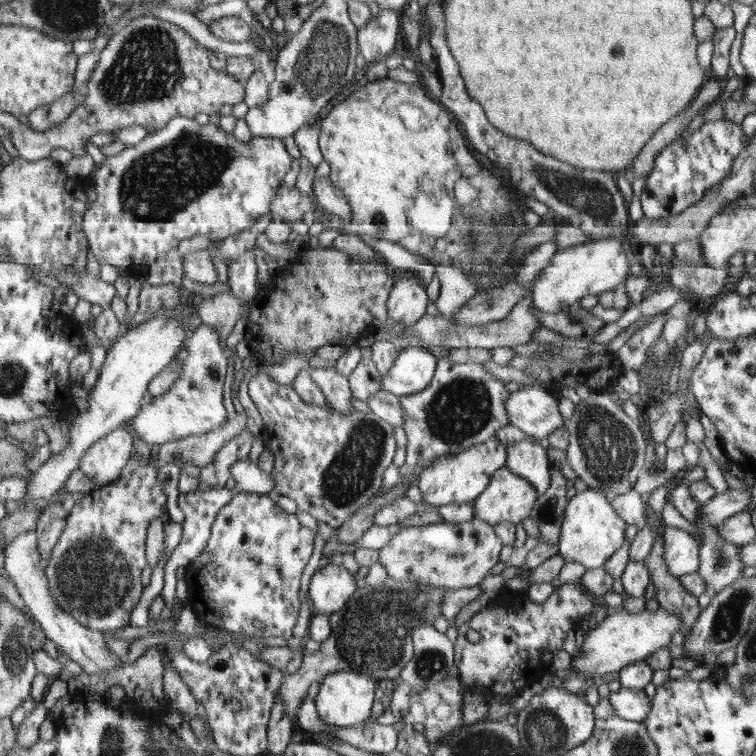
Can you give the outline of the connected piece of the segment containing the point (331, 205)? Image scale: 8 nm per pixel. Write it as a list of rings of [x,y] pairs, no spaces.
[[[330,176],[315,178],[313,193],[316,195],[317,204],[320,207],[350,224],[351,217],[353,217],[351,204],[349,204],[349,200],[343,195],[341,189],[331,183]]]

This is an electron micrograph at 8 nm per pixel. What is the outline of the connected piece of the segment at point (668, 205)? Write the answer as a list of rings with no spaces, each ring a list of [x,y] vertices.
[[[726,118],[707,121],[691,136],[677,138],[655,160],[655,168],[645,182],[640,196],[643,216],[651,220],[661,220],[682,214],[703,200],[710,189],[714,189],[723,179],[731,175],[734,162],[743,149],[744,133],[740,124]]]

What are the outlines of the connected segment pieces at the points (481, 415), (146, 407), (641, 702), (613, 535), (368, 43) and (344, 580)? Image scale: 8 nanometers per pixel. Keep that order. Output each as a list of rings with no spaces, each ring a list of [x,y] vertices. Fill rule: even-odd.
[[[448,357],[441,358],[429,387],[417,394],[400,397],[401,406],[405,411],[404,428],[408,444],[404,465],[399,468],[399,476],[404,480],[412,480],[412,483],[419,484],[422,471],[432,465],[438,457],[463,452],[469,447],[495,438],[499,428],[510,424],[506,406],[510,394],[505,388],[504,381],[495,378],[484,368],[483,363],[457,364],[448,360]]]
[[[200,324],[186,342],[183,374],[175,384],[151,403],[143,404],[133,419],[134,432],[151,446],[163,446],[173,440],[181,440],[193,434],[202,435],[221,427],[227,421],[227,410],[223,404],[223,382],[227,374],[227,363],[221,351],[221,335],[215,327]]]
[[[621,687],[617,692],[610,694],[610,701],[625,720],[645,722],[652,707],[644,689],[631,689]]]
[[[587,488],[576,493],[566,506],[566,513],[559,540],[559,555],[565,561],[580,563],[585,568],[602,568],[603,564],[624,544],[628,522],[615,510],[608,494]]]
[[[379,10],[377,16],[358,29],[358,48],[367,64],[391,55],[399,38],[399,15],[396,10]]]
[[[323,562],[310,579],[308,594],[314,613],[330,616],[343,610],[357,592],[354,573],[344,566]]]

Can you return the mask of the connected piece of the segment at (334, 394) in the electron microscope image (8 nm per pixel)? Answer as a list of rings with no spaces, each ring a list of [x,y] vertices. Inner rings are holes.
[[[332,367],[312,369],[311,376],[327,397],[327,406],[334,408],[341,415],[354,413],[355,406],[352,402],[354,394],[348,375],[343,375],[336,370],[336,367]]]

